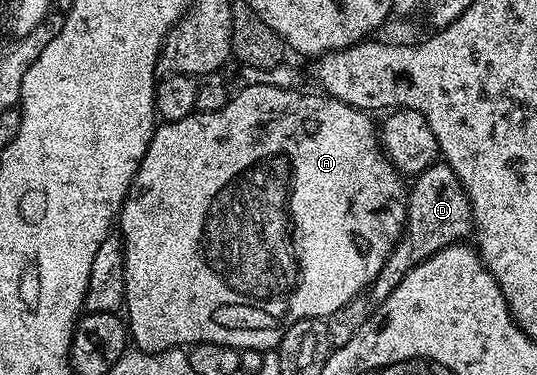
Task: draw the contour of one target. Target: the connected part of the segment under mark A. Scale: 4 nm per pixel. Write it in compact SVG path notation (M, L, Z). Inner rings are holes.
M250 82L249 87L245 87L241 92L234 94L223 105L223 109L215 109L215 113L203 113L197 111L194 114L183 117L183 121L162 122L154 130L151 141L147 145L147 153L143 153L143 161L133 178L133 184L129 186L129 194L125 196L125 203L121 207L119 216L119 238L121 247L125 251L125 301L123 304L123 315L127 320L127 330L132 346L139 351L146 351L148 355L154 355L160 351L172 351L174 349L185 349L194 343L214 343L215 345L227 345L236 347L242 352L261 351L268 352L276 348L280 343L285 328L290 327L295 321L300 319L325 319L331 313L335 313L341 306L347 305L352 299L360 296L375 281L379 269L383 269L383 261L393 252L393 246L397 244L401 237L401 232L405 230L405 204L407 199L407 183L401 172L395 170L385 158L381 144L379 142L379 131L372 123L370 116L364 111L357 111L351 105L347 105L338 99L330 99L324 93L317 95L304 95L301 91L288 91L285 85L275 83L255 83Z

